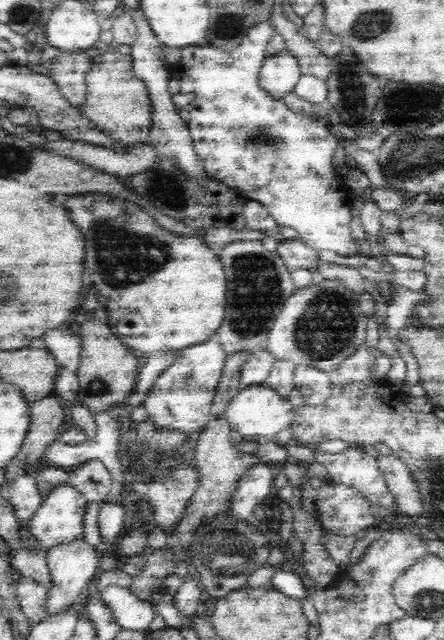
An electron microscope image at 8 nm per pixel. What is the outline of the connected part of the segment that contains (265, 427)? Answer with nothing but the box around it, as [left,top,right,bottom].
[226,382,294,441]

